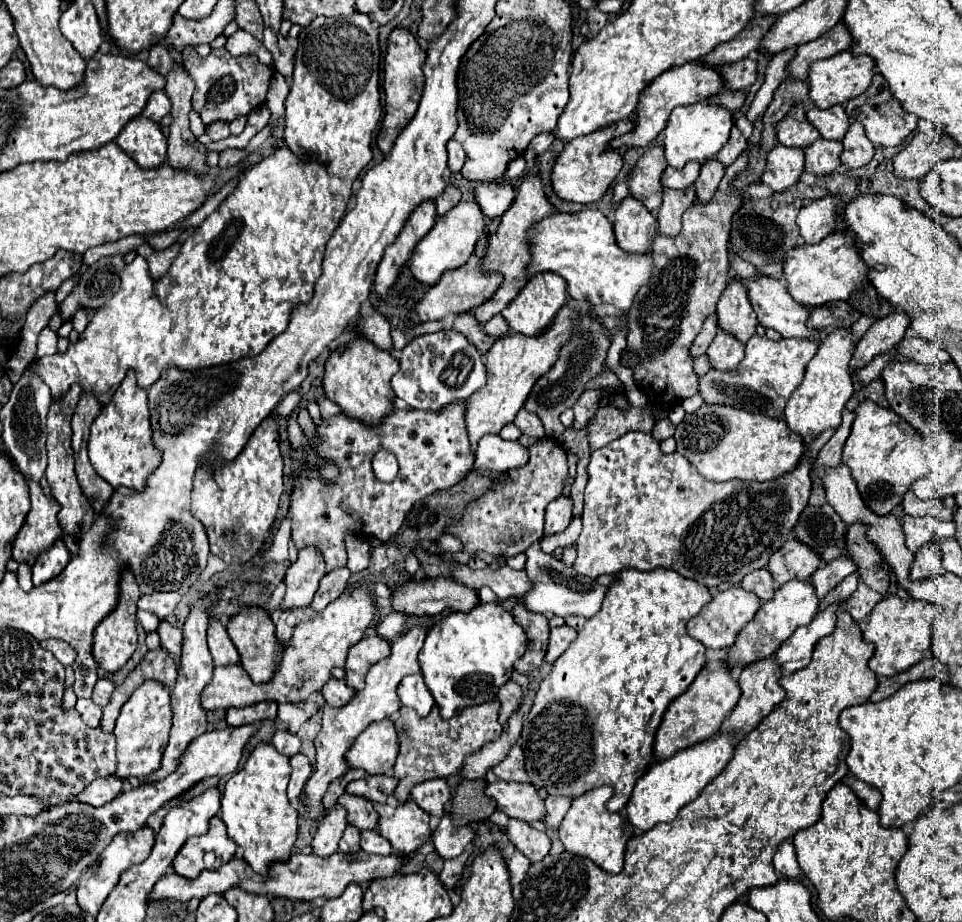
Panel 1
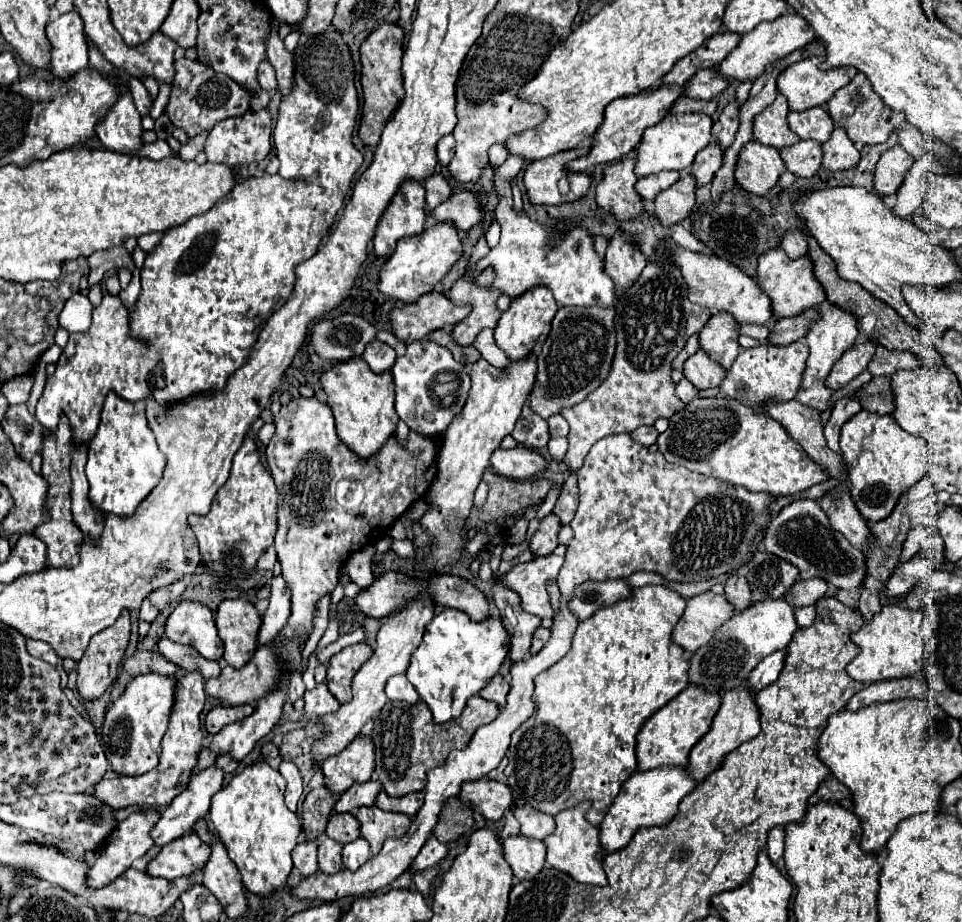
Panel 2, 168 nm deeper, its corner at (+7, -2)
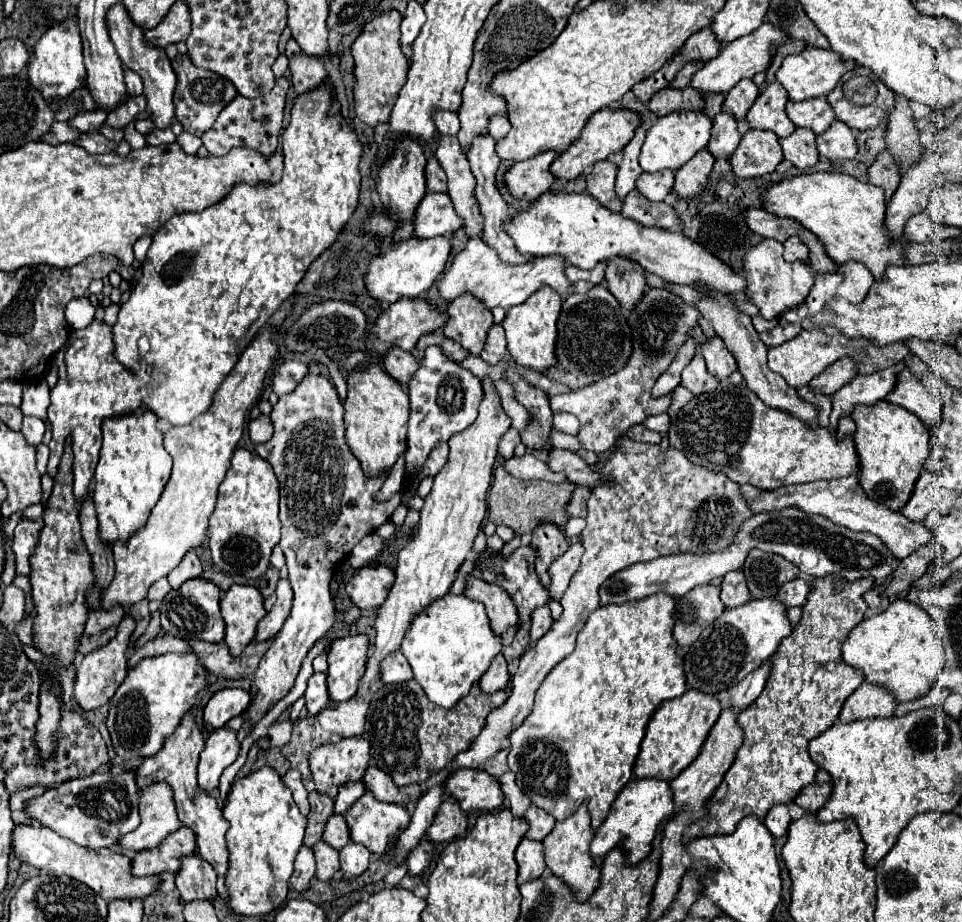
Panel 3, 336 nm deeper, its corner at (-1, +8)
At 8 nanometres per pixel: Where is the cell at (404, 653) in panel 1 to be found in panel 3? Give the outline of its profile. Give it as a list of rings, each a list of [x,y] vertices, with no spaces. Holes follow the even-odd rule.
[[[485,378],[479,416],[467,430],[449,438],[449,460],[437,472],[433,488],[425,498],[419,530],[415,538],[397,556],[395,584],[377,612],[375,650],[367,662],[367,670],[359,682],[359,692],[353,700],[361,702],[373,692],[371,688],[381,676],[381,660],[401,650],[401,642],[415,616],[423,612],[429,604],[433,604],[439,596],[445,596],[455,582],[455,574],[471,552],[473,540],[481,528],[481,520],[487,510],[487,488],[491,484],[493,464],[497,458],[497,444],[509,428],[511,418],[501,406],[501,398],[493,386],[493,380]]]

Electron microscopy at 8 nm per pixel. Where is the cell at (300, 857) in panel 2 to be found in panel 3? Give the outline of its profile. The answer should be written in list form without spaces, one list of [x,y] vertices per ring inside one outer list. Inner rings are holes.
[[[301,846],[295,860],[295,872],[291,876],[291,888],[299,892],[309,888],[313,876],[315,876],[315,852],[311,846]]]

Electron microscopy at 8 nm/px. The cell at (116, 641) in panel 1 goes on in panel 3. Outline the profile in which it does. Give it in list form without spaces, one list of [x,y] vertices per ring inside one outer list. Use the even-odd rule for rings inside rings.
[[[125,614],[121,624],[117,626],[117,636],[109,644],[89,652],[83,658],[81,666],[77,668],[77,682],[75,682],[75,700],[83,710],[93,710],[93,708],[105,706],[113,698],[119,684],[125,680],[125,676],[127,676],[127,656],[125,656],[125,652],[127,652],[129,636],[133,634],[133,630],[135,630],[135,620],[133,620],[133,616]]]

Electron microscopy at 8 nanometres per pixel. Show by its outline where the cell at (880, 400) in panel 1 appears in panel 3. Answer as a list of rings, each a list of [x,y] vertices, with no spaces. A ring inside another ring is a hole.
[[[903,368],[903,372],[899,372],[897,384],[885,400],[897,406],[903,406],[905,410],[913,412],[921,420],[927,420],[931,426],[937,426],[941,420],[943,402],[931,400],[925,386],[911,374],[909,368]]]

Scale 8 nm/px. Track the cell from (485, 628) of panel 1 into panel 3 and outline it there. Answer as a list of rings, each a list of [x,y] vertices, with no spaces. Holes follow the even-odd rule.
[[[449,592],[435,604],[427,606],[419,616],[415,616],[415,622],[411,624],[401,646],[405,656],[401,652],[387,656],[387,660],[381,664],[381,680],[383,684],[399,684],[413,680],[415,674],[415,680],[425,690],[427,698],[433,704],[449,710],[469,694],[469,688],[479,682],[479,678],[491,666],[493,658],[501,654],[501,650],[501,636],[491,630],[483,604],[463,594],[457,596]]]

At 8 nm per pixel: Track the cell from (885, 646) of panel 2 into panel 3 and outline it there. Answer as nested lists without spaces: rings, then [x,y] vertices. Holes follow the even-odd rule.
[[[901,598],[893,600],[885,612],[865,618],[851,630],[843,644],[843,660],[859,668],[867,682],[885,686],[899,702],[907,702],[923,696],[935,682],[943,668],[943,648],[931,630],[929,614],[921,606]]]

